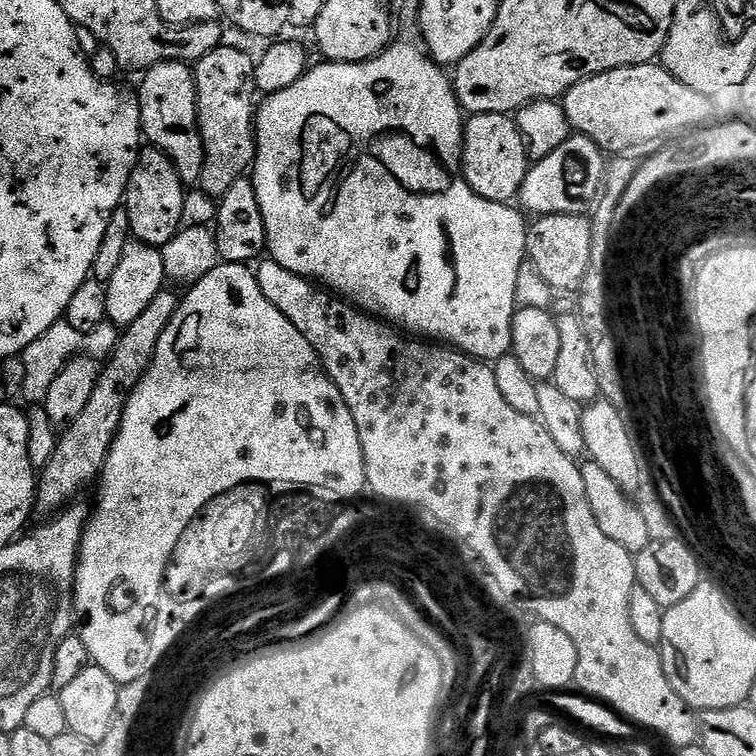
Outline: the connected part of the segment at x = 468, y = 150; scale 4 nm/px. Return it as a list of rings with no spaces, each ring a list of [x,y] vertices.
[[[478,112],[467,117],[460,162],[464,180],[476,194],[499,204],[515,201],[519,197],[520,187],[530,167],[528,151],[516,121],[503,112]]]

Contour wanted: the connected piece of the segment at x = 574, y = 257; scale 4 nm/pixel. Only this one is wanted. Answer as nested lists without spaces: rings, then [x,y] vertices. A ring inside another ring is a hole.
[[[554,214],[536,216],[533,221],[528,224],[526,260],[533,264],[534,270],[538,270],[538,274],[549,284],[553,293],[575,293],[587,274],[587,268],[592,265],[591,219],[584,214]]]

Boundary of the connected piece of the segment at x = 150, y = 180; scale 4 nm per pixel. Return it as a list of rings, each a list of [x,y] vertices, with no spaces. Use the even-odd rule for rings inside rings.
[[[157,148],[143,149],[128,179],[122,208],[129,214],[131,235],[150,246],[162,249],[182,228],[182,208],[186,186],[178,178],[175,166]]]

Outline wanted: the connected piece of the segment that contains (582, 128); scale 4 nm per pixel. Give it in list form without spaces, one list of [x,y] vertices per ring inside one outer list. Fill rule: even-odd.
[[[656,62],[615,68],[586,78],[564,93],[562,103],[569,129],[588,136],[609,157],[647,158],[661,147],[660,140],[675,132],[687,133],[713,119],[713,101],[678,82]]]

